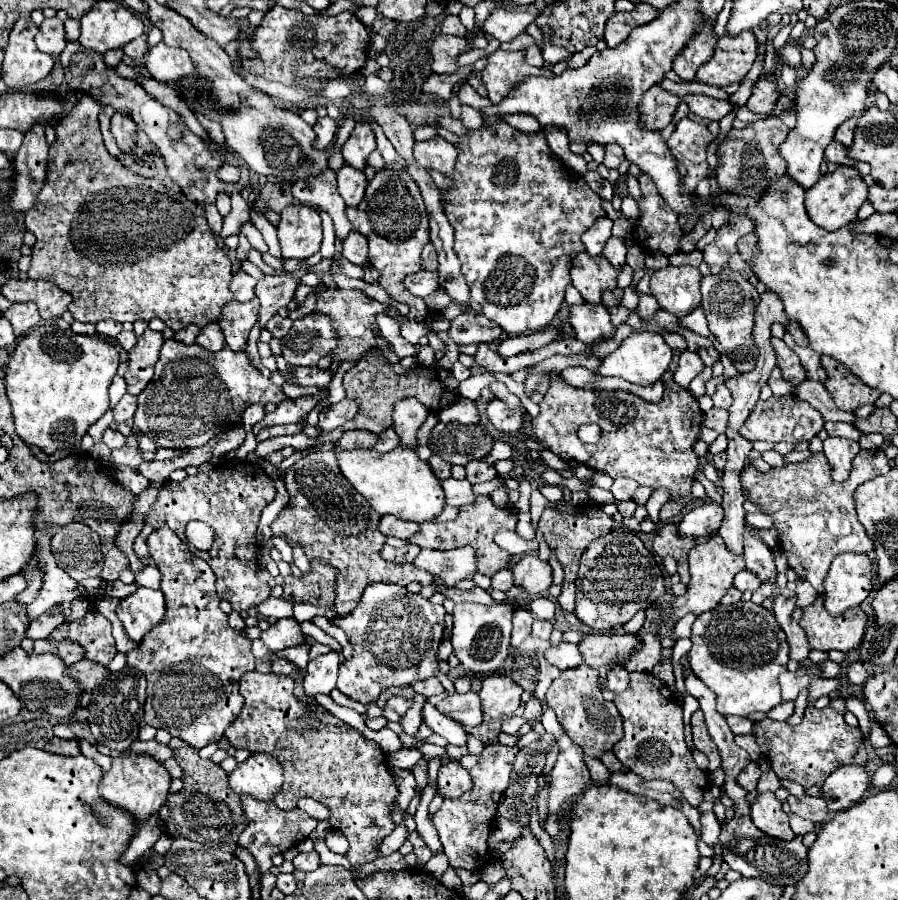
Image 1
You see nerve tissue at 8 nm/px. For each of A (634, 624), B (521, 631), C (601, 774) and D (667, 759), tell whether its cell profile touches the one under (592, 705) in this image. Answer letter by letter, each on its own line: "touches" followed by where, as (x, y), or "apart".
A: apart
B: apart
C: touches (592, 757)
D: touches (622, 724)

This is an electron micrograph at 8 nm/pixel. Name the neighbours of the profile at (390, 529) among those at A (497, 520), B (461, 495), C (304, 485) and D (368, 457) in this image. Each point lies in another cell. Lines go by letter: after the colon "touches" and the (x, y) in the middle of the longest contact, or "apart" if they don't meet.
A: touches (415, 532)
B: apart
C: touches (379, 528)
D: touches (399, 517)

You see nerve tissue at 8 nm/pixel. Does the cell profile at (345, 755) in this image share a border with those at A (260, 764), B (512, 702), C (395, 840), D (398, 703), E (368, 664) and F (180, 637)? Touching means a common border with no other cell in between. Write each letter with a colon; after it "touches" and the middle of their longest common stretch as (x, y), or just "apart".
A: touches (279, 765)
B: apart
C: touches (382, 839)
D: apart
E: apart
F: touches (243, 699)

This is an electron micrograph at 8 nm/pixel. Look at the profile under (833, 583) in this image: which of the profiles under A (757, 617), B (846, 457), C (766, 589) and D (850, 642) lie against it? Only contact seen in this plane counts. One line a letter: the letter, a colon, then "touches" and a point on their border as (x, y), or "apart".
A: apart
B: apart
C: apart
D: touches (828, 611)

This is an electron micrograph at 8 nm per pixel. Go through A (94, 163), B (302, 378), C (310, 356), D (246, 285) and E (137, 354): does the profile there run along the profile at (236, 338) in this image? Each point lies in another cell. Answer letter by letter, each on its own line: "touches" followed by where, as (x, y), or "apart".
A: touches (221, 308)
B: apart
C: apart
D: touches (242, 301)
E: apart

